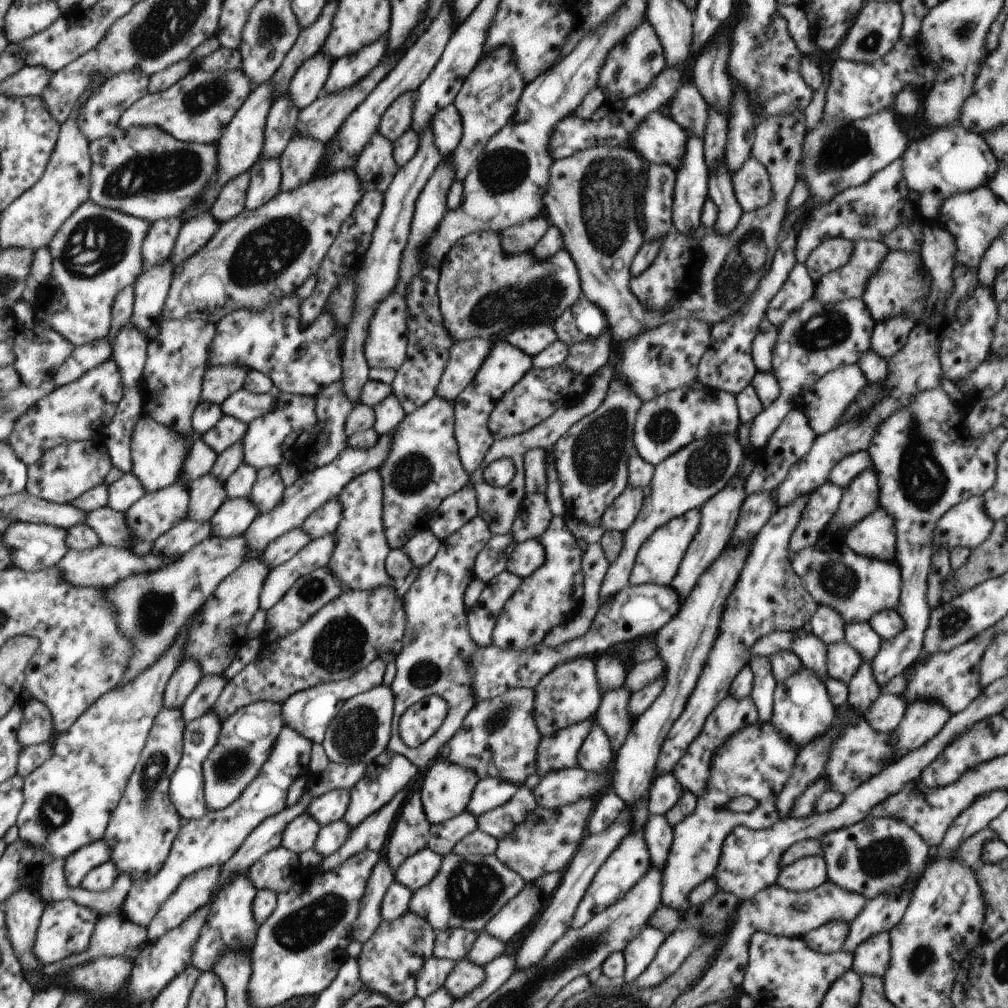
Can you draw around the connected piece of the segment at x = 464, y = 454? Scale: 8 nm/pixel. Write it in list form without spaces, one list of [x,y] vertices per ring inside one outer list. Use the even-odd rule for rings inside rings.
[[[504,338],[493,342],[492,350],[482,362],[480,370],[469,386],[466,386],[454,402],[455,438],[459,449],[459,458],[466,473],[472,474],[482,465],[484,456],[492,447],[494,438],[488,430],[488,418],[496,402],[512,389],[528,370],[532,369],[532,357],[509,344]]]

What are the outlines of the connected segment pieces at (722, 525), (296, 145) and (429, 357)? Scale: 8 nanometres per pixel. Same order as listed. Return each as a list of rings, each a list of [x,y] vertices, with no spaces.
[[[734,476],[734,478],[730,480],[730,484],[728,484],[724,490],[720,490],[720,493],[716,494],[716,496],[712,496],[712,499],[708,500],[708,502],[701,507],[700,530],[698,530],[696,538],[692,540],[690,548],[686,550],[684,559],[680,562],[680,570],[676,572],[674,582],[672,582],[672,586],[676,588],[676,592],[678,592],[678,596],[680,596],[682,600],[684,600],[684,598],[690,594],[690,590],[696,586],[698,576],[716,560],[716,556],[720,554],[720,550],[724,550],[724,546],[728,544],[728,540],[730,540],[732,532],[734,532],[734,526],[736,526],[736,522],[740,517],[740,508],[742,508],[744,500],[747,498],[744,484],[745,480],[738,480],[738,476]]]
[[[293,134],[280,156],[280,193],[296,190],[314,179],[314,172],[325,154],[325,145],[314,138]]]
[[[428,266],[410,280],[410,288],[406,290],[406,326],[408,326],[407,358],[398,368],[392,391],[398,398],[405,415],[414,413],[418,408],[427,404],[436,395],[436,386],[440,383],[444,368],[448,364],[452,338],[444,328],[443,316],[440,311],[437,285],[440,270],[438,267]]]

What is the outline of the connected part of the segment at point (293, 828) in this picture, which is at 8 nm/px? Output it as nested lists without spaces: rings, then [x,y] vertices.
[[[300,814],[286,826],[282,834],[281,846],[299,855],[314,847],[320,824],[310,818],[310,814]]]

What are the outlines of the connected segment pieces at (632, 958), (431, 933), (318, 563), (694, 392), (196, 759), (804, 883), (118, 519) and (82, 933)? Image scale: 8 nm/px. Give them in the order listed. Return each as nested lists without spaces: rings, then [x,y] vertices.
[[[647,925],[641,930],[639,936],[624,948],[622,954],[625,960],[623,975],[625,982],[635,982],[638,979],[638,976],[652,963],[658,948],[666,938],[664,932]]]
[[[407,911],[399,919],[382,920],[380,926],[372,938],[368,938],[362,946],[362,953],[357,959],[359,967],[359,979],[363,983],[363,988],[371,992],[376,992],[386,996],[389,1000],[396,1003],[398,1006],[409,1002],[416,995],[416,974],[422,967],[422,964],[433,956],[433,949],[437,932],[434,931],[430,924],[424,918]]]
[[[326,534],[318,540],[311,540],[288,562],[270,570],[260,590],[260,610],[268,612],[273,608],[292,589],[296,580],[328,567],[334,548],[336,534]]]
[[[693,382],[687,387],[666,392],[656,399],[643,402],[635,419],[634,448],[637,455],[656,467],[692,442],[718,434],[732,436],[738,432],[740,424],[736,396]]]
[[[209,711],[201,718],[185,724],[183,754],[176,771],[172,774],[170,794],[172,804],[176,806],[180,817],[187,818],[189,821],[200,820],[200,818],[204,818],[208,814],[206,798],[204,797],[203,763],[212,748],[216,746],[216,742],[218,742],[221,722],[214,712]]]
[[[806,856],[781,868],[777,886],[793,892],[812,891],[828,879],[823,856]]]
[[[108,506],[98,508],[96,511],[87,513],[87,520],[83,523],[86,526],[90,526],[99,540],[107,546],[114,546],[115,548],[132,548],[132,530],[128,528],[126,524],[126,513],[113,510]]]
[[[69,899],[48,903],[39,923],[39,931],[36,932],[34,956],[45,965],[61,961],[74,954],[87,952],[90,947],[91,937],[95,933],[95,927],[100,918],[102,918],[102,915],[98,912],[75,904]]]

